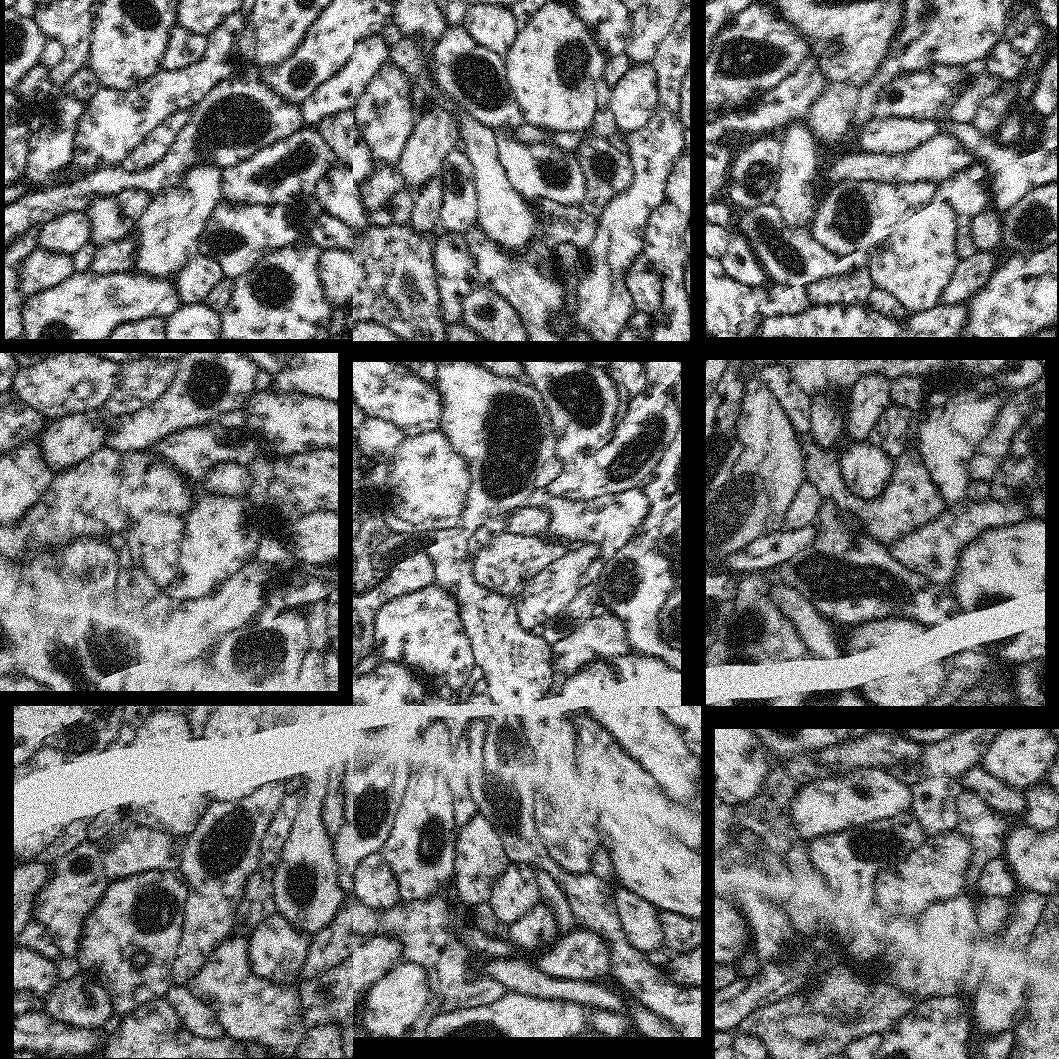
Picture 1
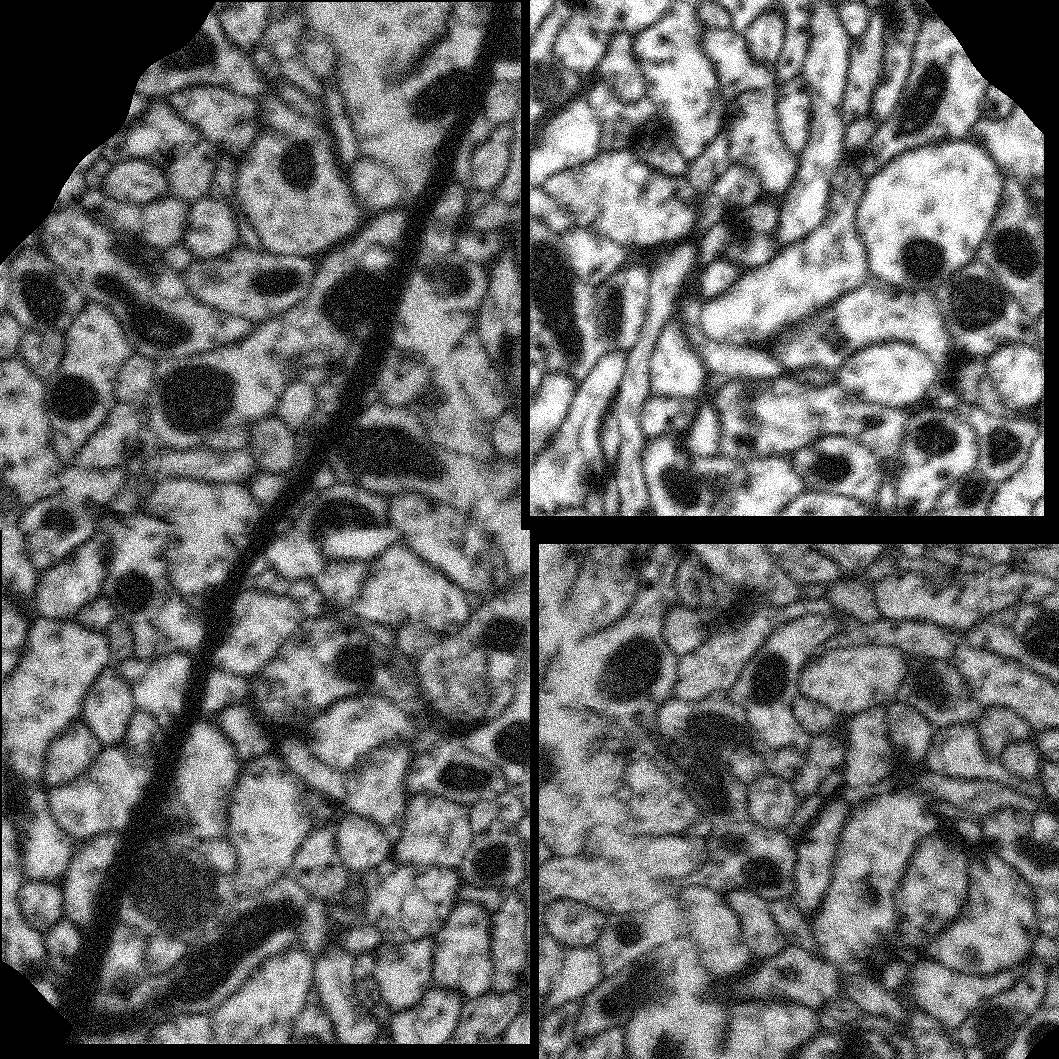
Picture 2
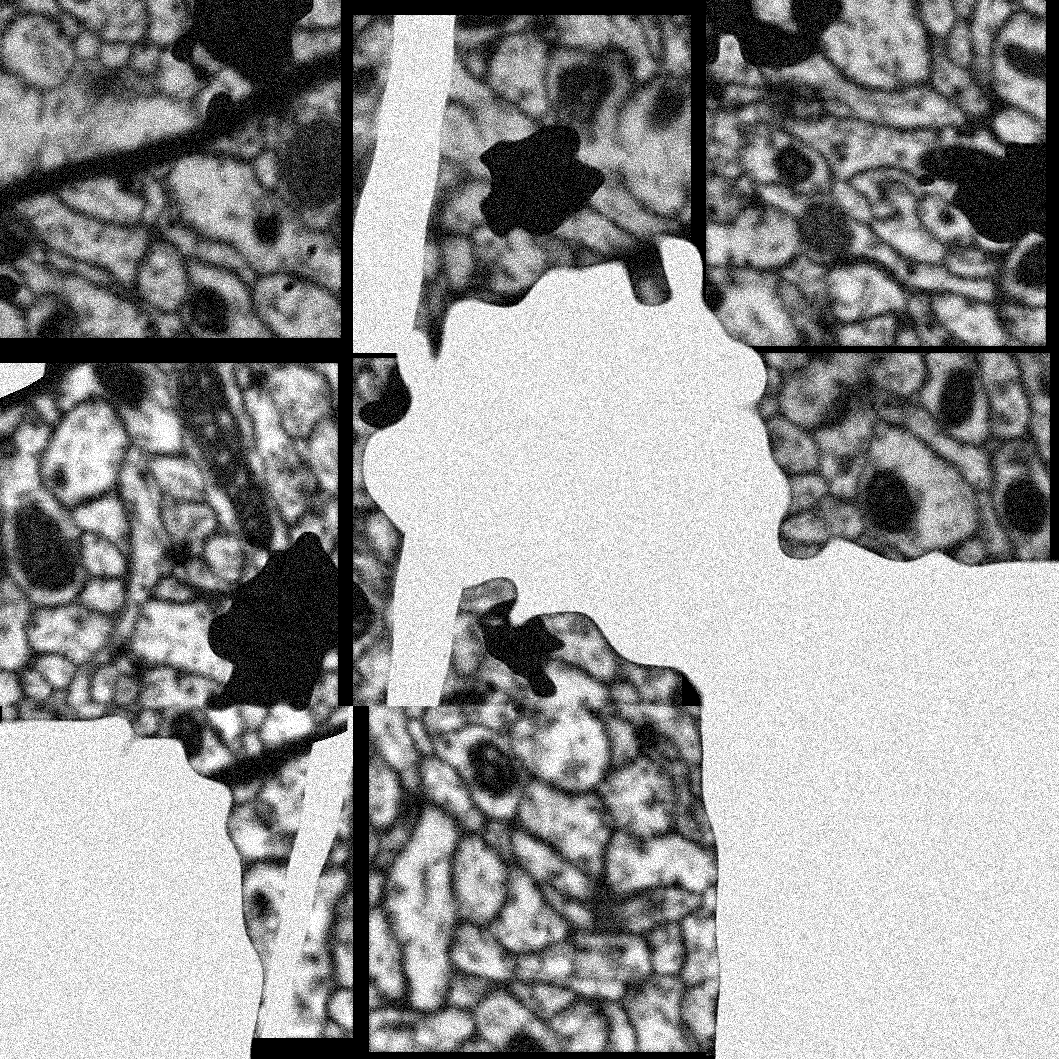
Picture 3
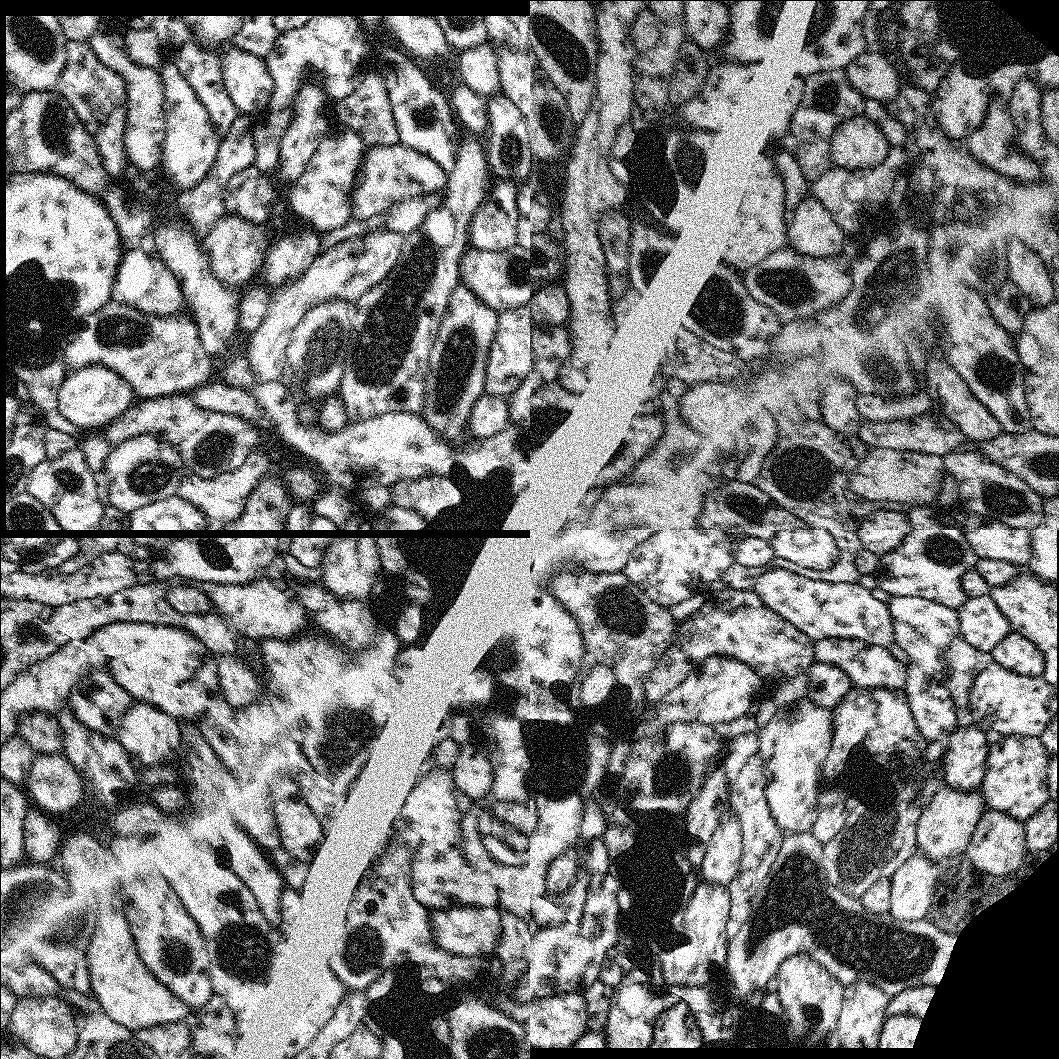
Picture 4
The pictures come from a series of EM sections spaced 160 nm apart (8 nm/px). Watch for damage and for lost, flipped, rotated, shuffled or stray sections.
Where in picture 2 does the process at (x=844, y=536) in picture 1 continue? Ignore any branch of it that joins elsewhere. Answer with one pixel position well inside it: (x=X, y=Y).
(x=877, y=313)

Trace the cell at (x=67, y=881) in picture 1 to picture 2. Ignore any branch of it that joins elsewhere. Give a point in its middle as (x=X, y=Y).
(x=421, y=1034)

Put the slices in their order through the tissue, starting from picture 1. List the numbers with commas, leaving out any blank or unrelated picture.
1, 4, 2, 3

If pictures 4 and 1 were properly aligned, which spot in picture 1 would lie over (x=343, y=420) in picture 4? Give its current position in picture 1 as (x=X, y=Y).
(x=658, y=527)

